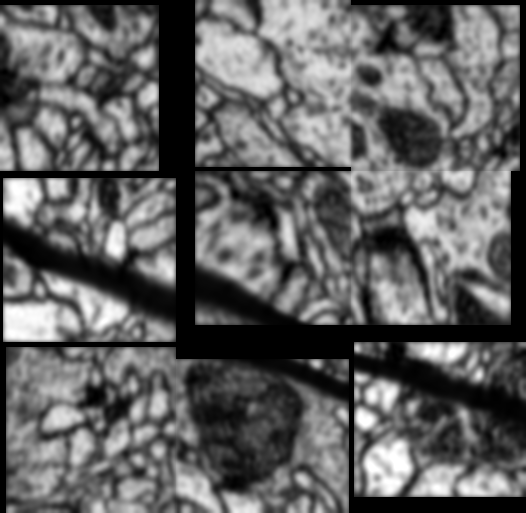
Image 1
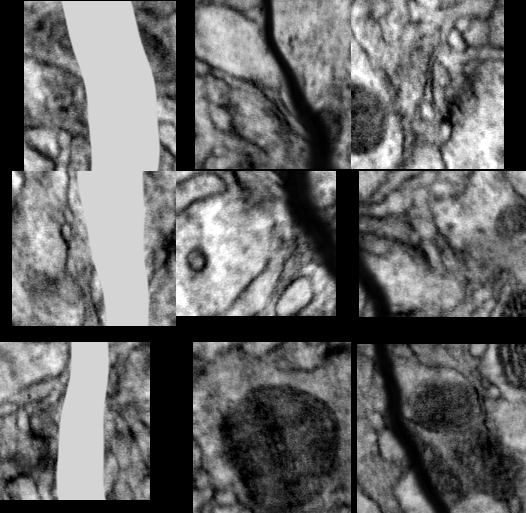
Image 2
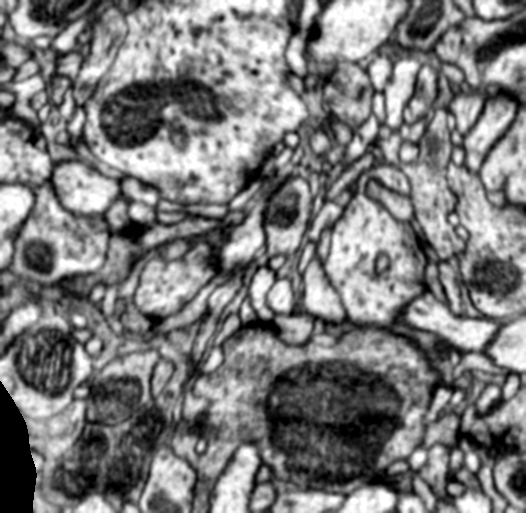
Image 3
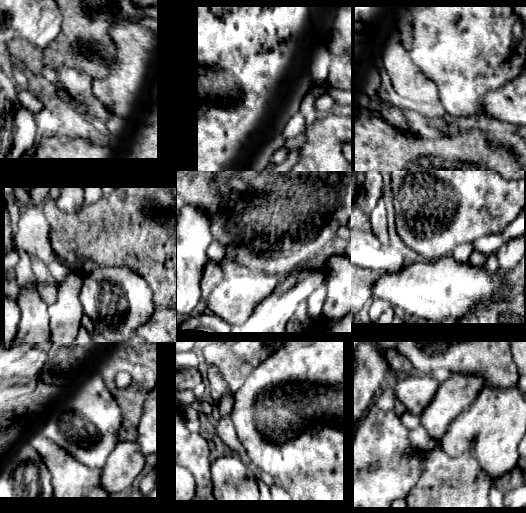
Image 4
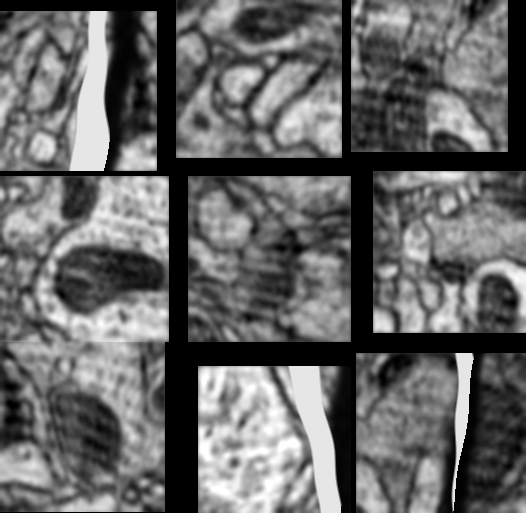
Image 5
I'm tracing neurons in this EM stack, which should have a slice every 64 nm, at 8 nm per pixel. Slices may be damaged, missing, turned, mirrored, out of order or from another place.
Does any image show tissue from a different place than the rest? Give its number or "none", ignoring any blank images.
none

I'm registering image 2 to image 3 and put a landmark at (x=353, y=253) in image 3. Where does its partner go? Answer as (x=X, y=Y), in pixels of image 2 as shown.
(x=233, y=252)

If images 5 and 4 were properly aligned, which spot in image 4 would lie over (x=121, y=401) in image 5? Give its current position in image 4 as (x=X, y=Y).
(x=461, y=171)

